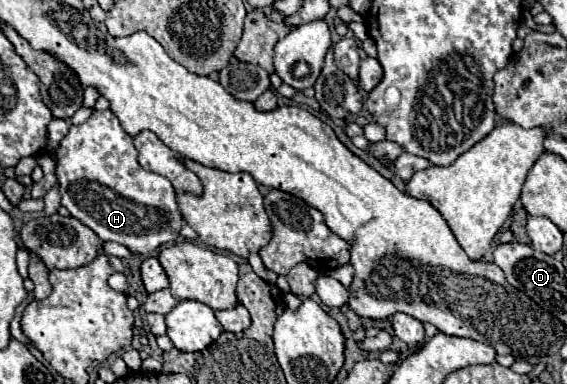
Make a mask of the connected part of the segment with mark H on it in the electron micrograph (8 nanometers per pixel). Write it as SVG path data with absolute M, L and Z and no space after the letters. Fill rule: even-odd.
M93 110L91 118L85 124L71 126L69 134L61 140L59 148L55 150L55 156L57 156L55 174L61 194L61 206L65 206L69 214L77 218L81 224L91 228L101 240L119 242L127 246L133 254L147 254L179 238L183 216L175 202L175 190L171 182L139 166L133 138L121 128L117 116L111 110L103 110L103 112Z

